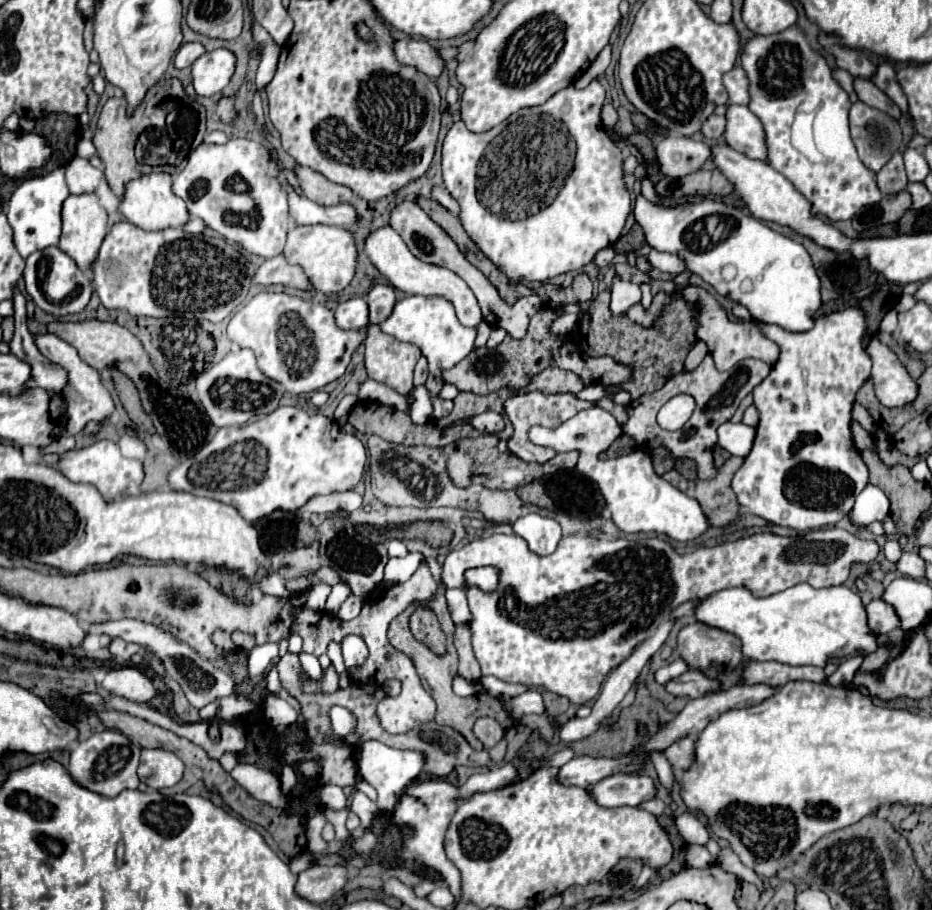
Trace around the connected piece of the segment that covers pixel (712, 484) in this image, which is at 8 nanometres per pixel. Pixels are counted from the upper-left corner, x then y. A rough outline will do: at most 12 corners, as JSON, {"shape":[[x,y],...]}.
{"shape":[[728,458],[708,482],[686,480],[676,470],[662,478],[702,504],[712,526],[740,516],[730,482],[744,458]]}

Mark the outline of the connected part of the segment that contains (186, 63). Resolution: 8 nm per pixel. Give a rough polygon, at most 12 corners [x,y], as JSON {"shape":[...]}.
{"shape":[[202,42],[182,44],[174,66],[190,68],[206,48]]}

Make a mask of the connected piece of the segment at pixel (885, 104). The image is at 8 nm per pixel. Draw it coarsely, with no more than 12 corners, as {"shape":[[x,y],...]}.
{"shape":[[854,78],[854,90],[864,104],[900,118],[898,108],[870,80]]}

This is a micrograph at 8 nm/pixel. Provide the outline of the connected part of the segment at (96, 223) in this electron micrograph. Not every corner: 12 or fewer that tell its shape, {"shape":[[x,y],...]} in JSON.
{"shape":[[70,194],[62,204],[58,248],[82,272],[108,232],[96,194]]}

